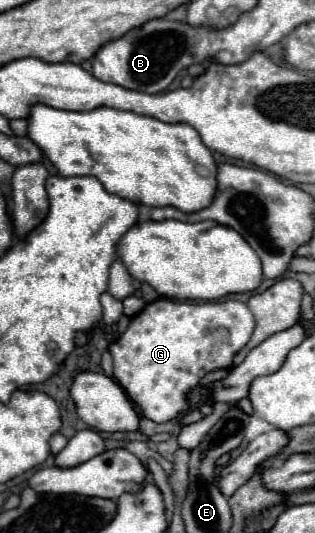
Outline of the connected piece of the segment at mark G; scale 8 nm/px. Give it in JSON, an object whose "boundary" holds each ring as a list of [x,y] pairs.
{"boundary":[[[160,297],[134,315],[128,329],[110,343],[114,379],[148,419],[166,423],[190,409],[188,391],[206,373],[232,367],[234,355],[248,343],[252,327],[252,313],[236,299],[192,303]]]}

